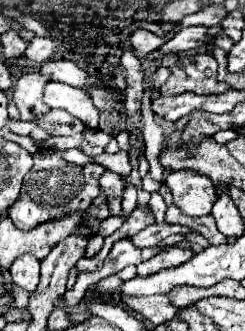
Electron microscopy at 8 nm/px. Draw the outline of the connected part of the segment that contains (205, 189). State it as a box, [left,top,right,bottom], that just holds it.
[164,170,216,216]

